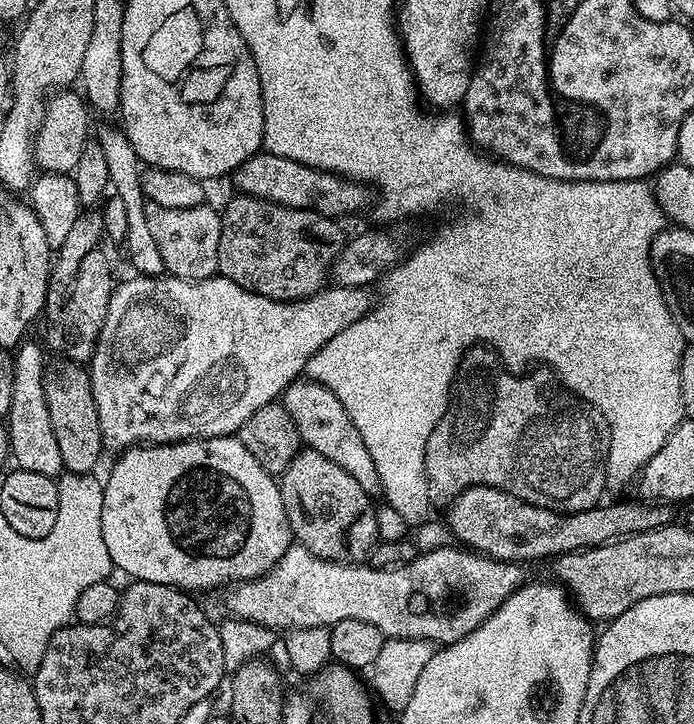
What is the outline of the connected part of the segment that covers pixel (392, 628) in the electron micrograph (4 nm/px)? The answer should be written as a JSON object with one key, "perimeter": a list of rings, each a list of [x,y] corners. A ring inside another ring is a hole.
{"perimeter":[[[293,546],[269,572],[263,572],[253,580],[241,580],[223,593],[225,613],[229,617],[260,623],[273,630],[293,628],[328,628],[346,618],[358,618],[358,622],[371,622],[382,630],[385,638],[394,640],[429,640],[436,646],[453,644],[494,614],[514,594],[526,576],[519,563],[493,560],[491,556],[465,550],[460,546],[435,548],[421,551],[406,566],[397,568],[374,568],[367,563],[339,564],[333,560],[318,558],[310,550]]]}

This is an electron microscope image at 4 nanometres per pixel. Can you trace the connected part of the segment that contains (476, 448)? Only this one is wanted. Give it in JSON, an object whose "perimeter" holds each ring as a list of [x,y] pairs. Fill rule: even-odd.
{"perimeter":[[[487,346],[469,348],[465,352],[456,367],[446,414],[438,426],[434,426],[430,442],[426,442],[424,465],[428,479],[428,499],[433,505],[451,505],[453,500],[474,486],[500,488],[528,504],[555,508],[558,512],[585,512],[597,507],[605,499],[604,492],[608,488],[608,451],[612,441],[606,418],[597,408],[583,402],[563,404],[556,400],[561,389],[553,373],[548,370],[532,371],[517,374],[505,368],[495,351]]]}

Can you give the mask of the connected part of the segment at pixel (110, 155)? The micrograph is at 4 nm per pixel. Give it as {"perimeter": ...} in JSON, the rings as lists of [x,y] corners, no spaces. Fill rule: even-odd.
{"perimeter":[[[108,122],[100,125],[97,132],[95,129],[94,138],[105,151],[108,179],[113,193],[125,203],[127,238],[124,241],[124,247],[128,252],[130,264],[134,268],[132,270],[137,275],[143,276],[163,275],[164,263],[158,251],[158,244],[154,240],[154,234],[151,233],[149,223],[146,221],[145,210],[148,203],[141,190],[142,166],[137,158],[137,152],[119,125],[114,126]]]}

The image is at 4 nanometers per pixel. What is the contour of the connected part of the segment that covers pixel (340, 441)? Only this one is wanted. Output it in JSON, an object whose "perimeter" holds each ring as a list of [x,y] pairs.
{"perimeter":[[[301,378],[293,381],[284,391],[282,403],[286,414],[294,418],[294,426],[298,426],[300,442],[304,448],[313,448],[322,458],[330,458],[330,462],[342,466],[366,494],[376,498],[381,495],[378,466],[374,466],[374,458],[370,458],[370,450],[366,450],[366,442],[362,442],[362,434],[358,434],[358,426],[346,414],[346,406],[338,402],[338,398],[326,386],[317,380]]]}

